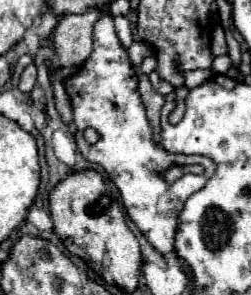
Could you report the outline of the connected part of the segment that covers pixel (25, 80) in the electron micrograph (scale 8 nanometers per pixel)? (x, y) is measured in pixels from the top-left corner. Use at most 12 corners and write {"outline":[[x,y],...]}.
{"outline":[[28,65],[20,75],[22,93],[30,93],[36,83],[36,65]]}

